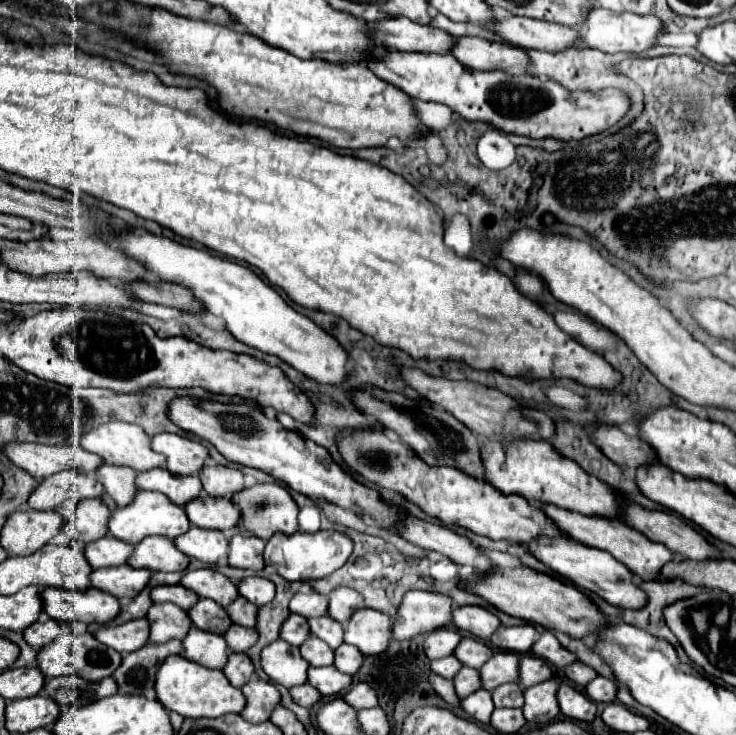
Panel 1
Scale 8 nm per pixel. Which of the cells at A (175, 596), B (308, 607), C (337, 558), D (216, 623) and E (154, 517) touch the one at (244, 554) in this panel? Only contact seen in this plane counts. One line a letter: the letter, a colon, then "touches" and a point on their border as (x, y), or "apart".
A: apart
B: apart
C: touches (262, 554)
D: apart
E: apart

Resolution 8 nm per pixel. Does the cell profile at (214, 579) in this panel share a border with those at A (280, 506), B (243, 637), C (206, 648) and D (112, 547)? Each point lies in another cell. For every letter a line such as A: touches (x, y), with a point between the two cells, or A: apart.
A: apart
B: apart
C: apart
D: apart

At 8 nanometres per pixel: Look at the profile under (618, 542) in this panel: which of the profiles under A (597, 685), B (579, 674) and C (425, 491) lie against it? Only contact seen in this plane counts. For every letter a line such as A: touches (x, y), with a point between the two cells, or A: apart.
A: apart
B: apart
C: touches (549, 517)

